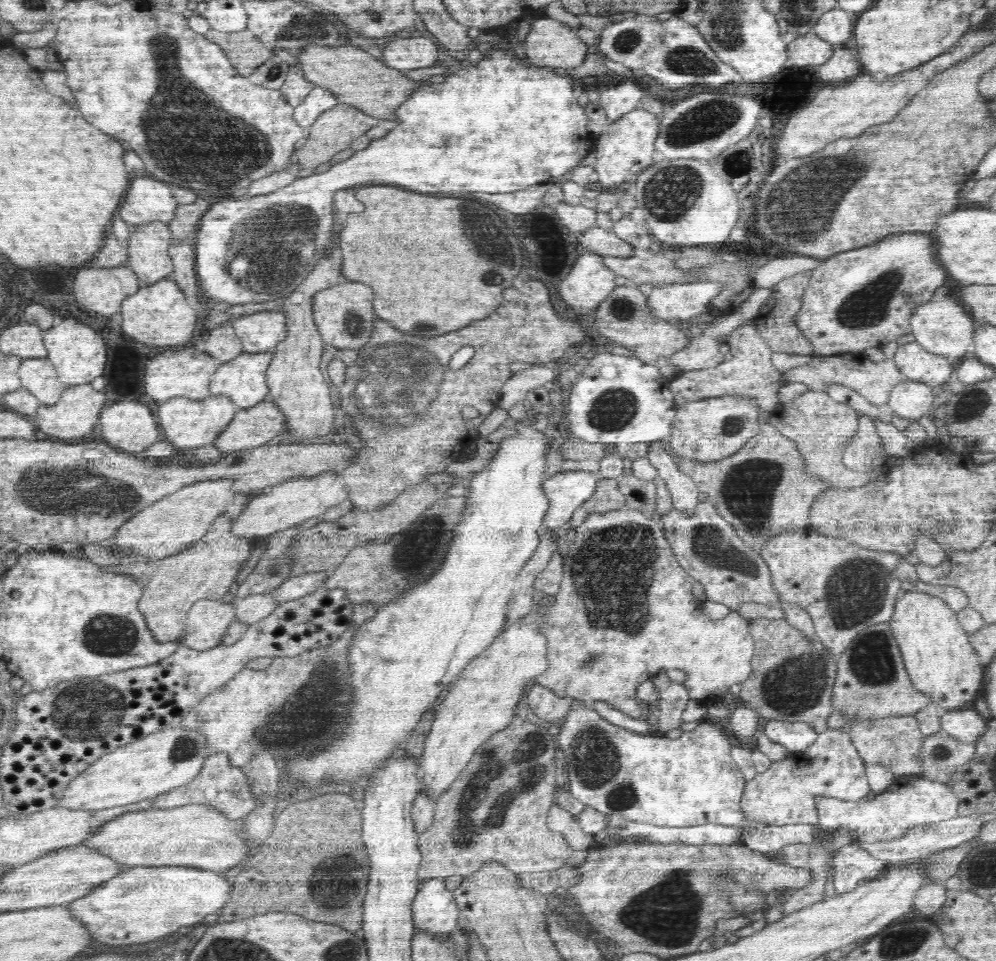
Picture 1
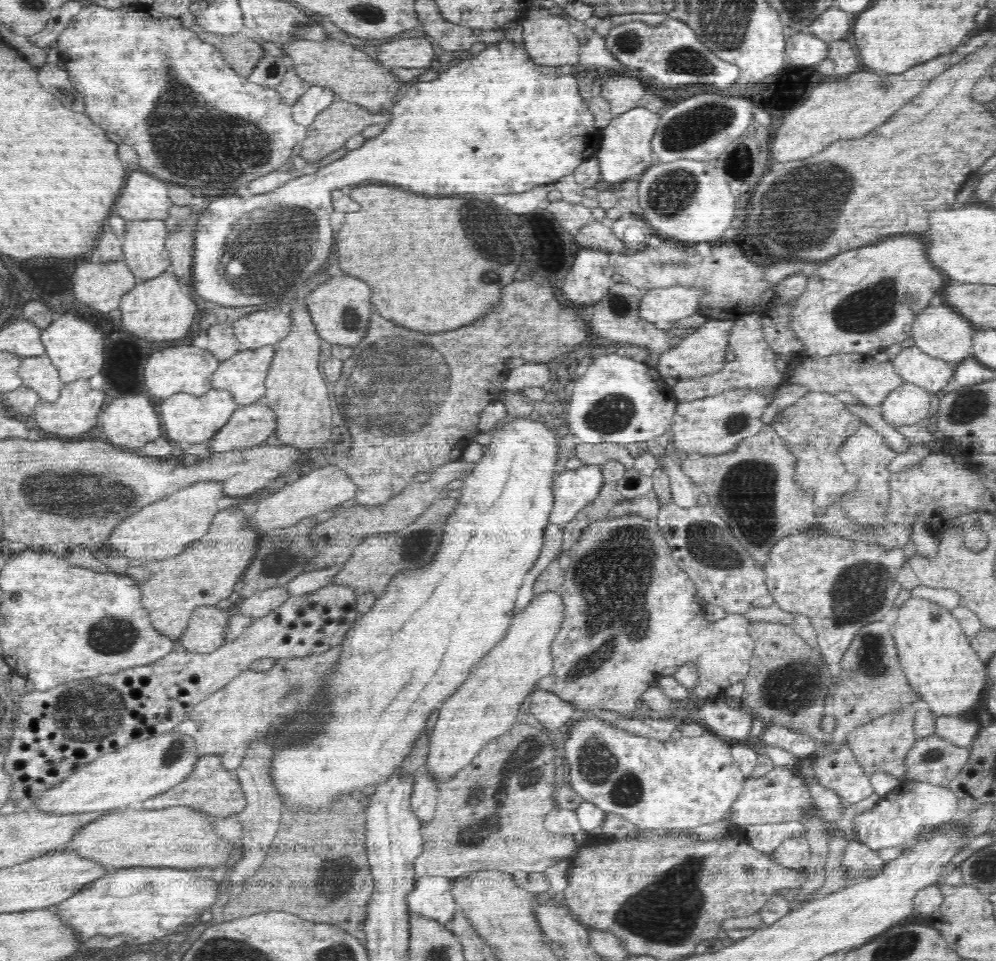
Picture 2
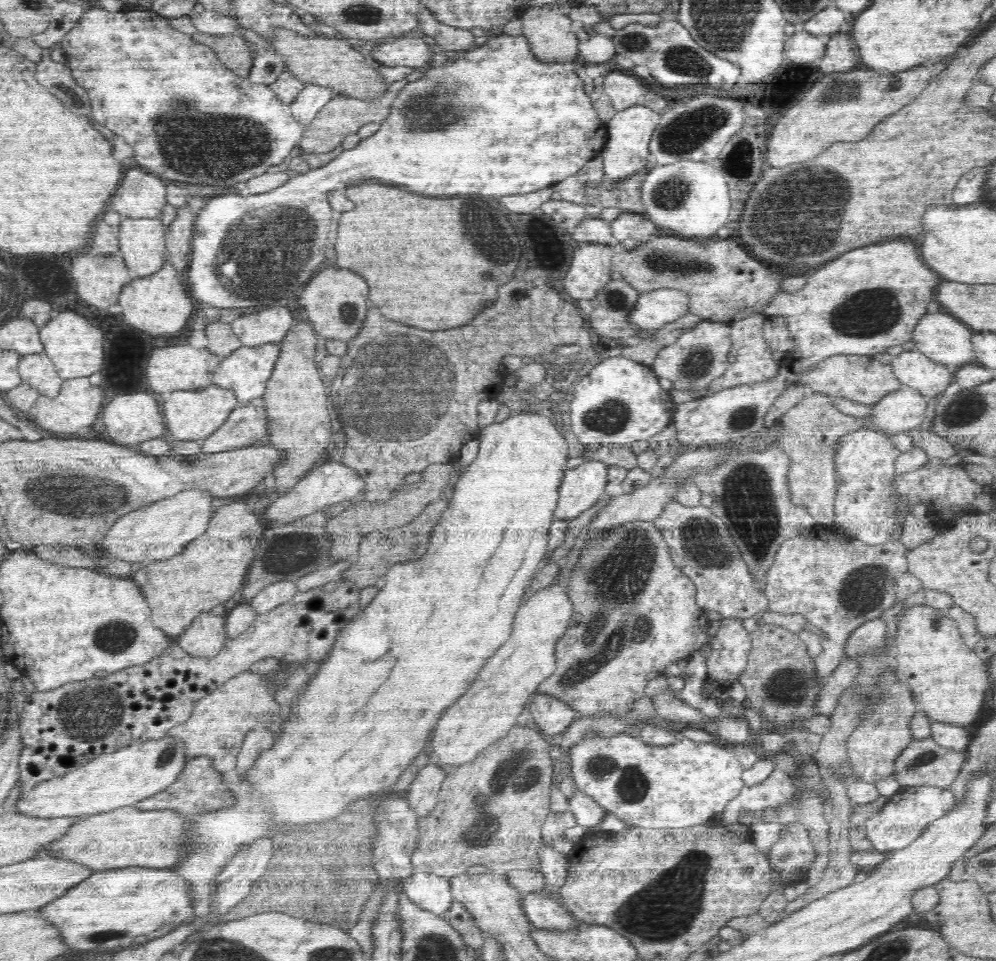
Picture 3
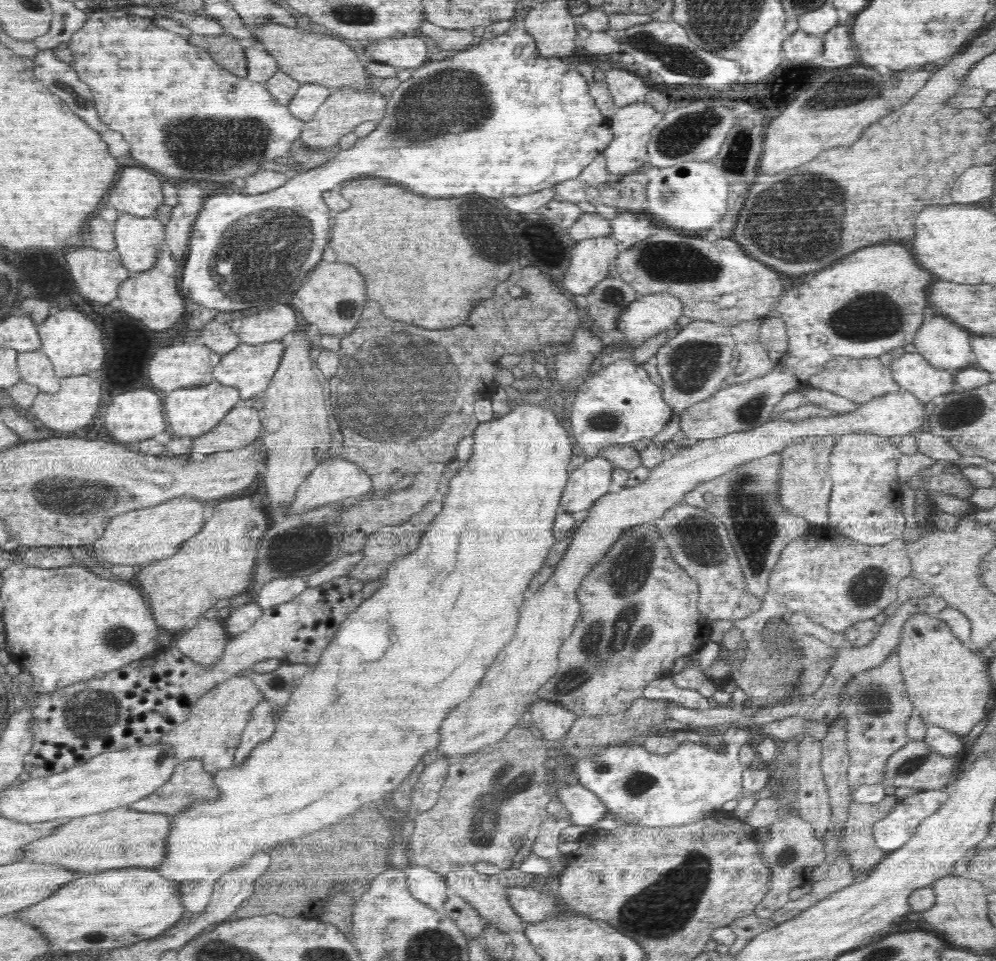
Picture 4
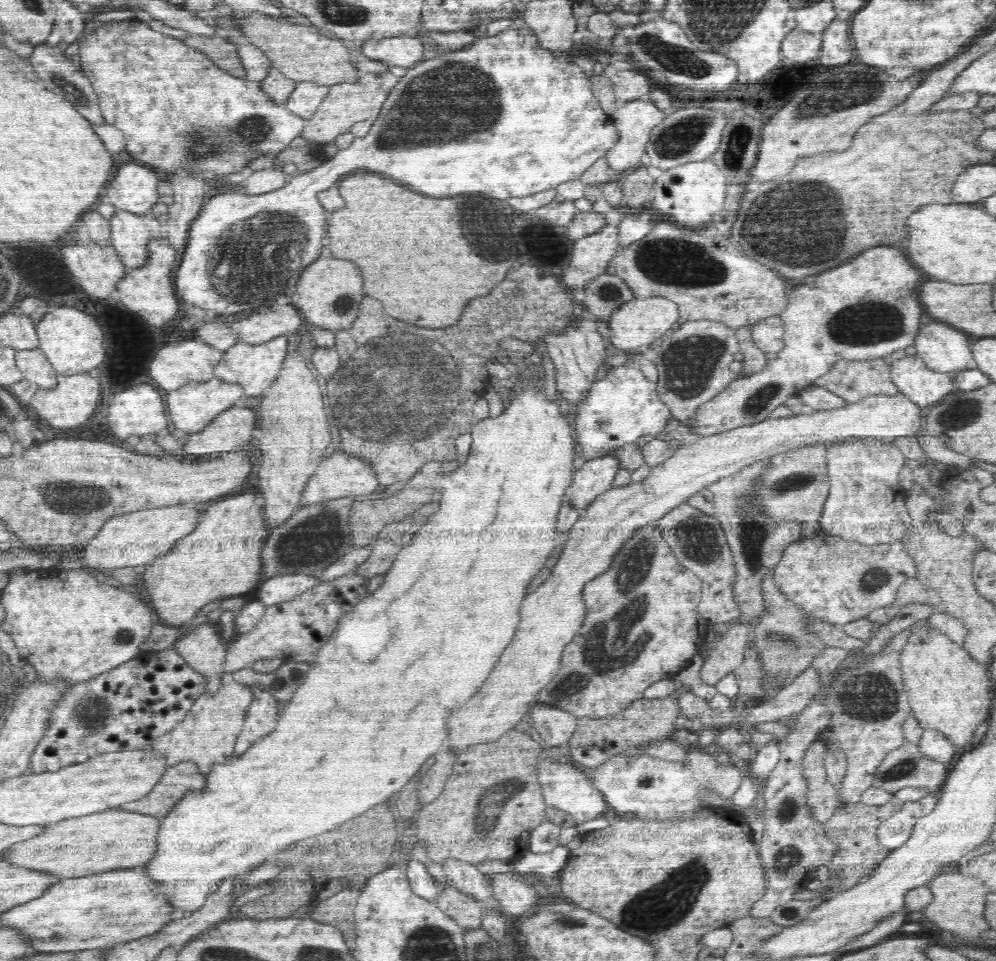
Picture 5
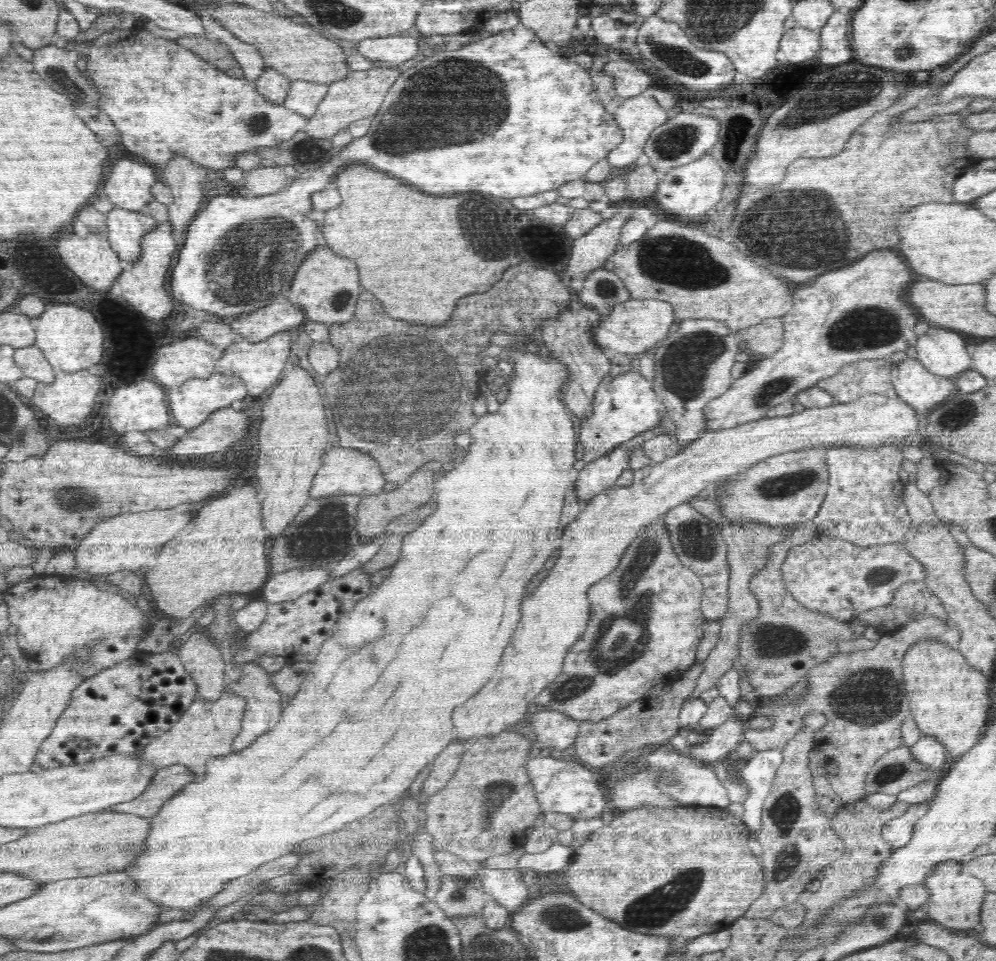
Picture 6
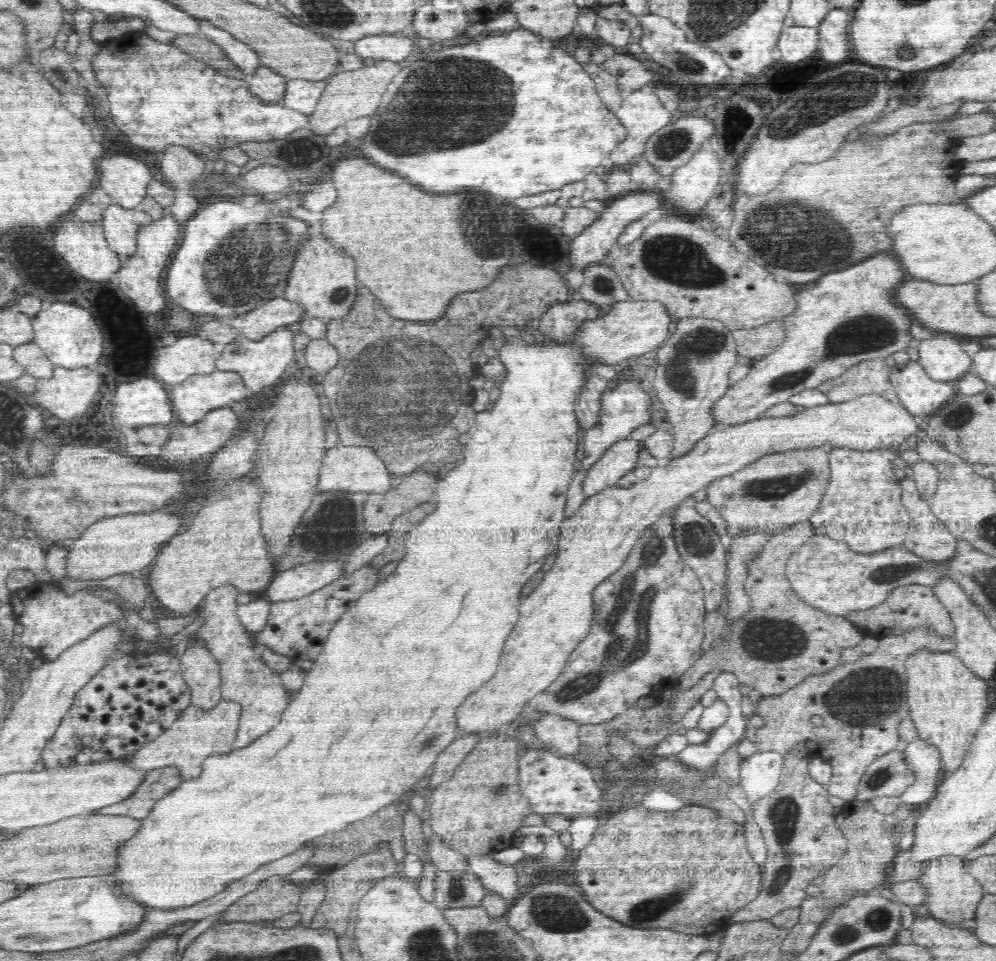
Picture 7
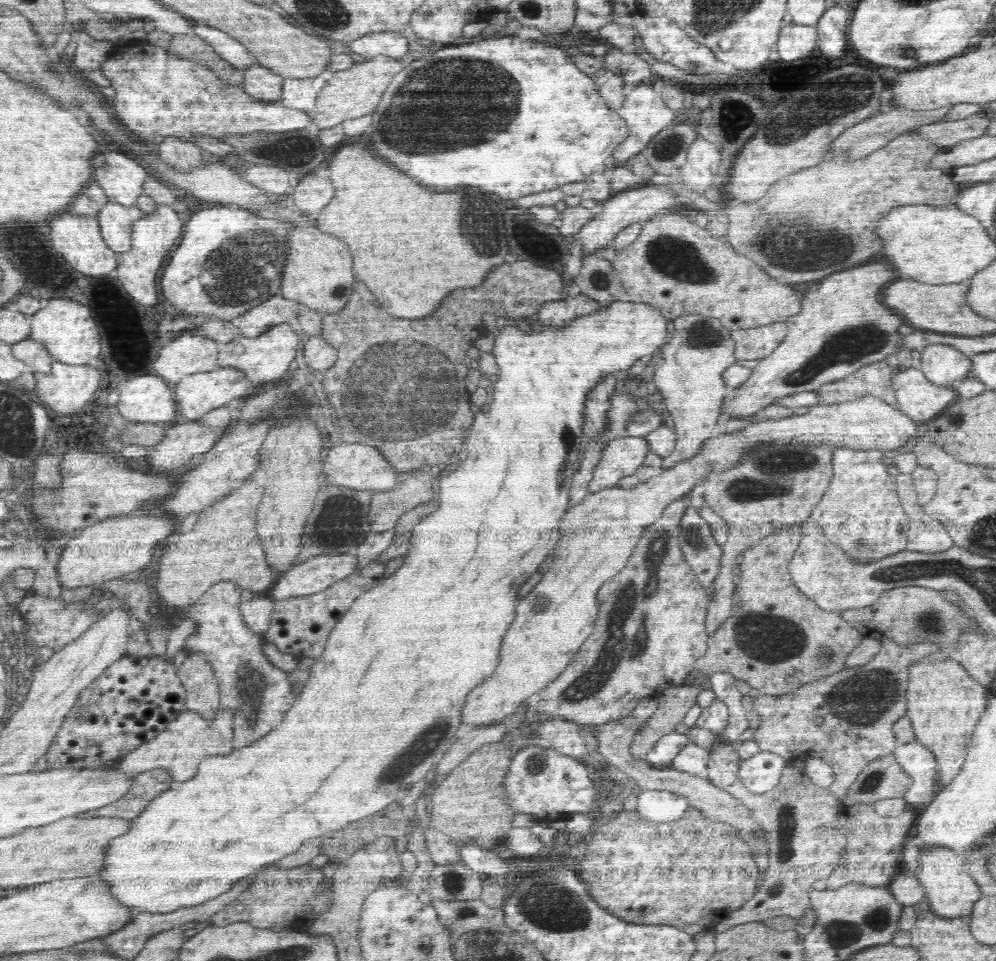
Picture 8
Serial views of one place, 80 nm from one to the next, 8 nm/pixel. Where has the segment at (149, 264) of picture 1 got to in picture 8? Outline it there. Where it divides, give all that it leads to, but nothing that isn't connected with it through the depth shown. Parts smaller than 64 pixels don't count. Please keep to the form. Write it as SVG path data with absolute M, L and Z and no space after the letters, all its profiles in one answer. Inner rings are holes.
M108 201L101 206L96 217L105 243L114 253L120 254L130 250L133 222L146 215L135 205L125 207Z

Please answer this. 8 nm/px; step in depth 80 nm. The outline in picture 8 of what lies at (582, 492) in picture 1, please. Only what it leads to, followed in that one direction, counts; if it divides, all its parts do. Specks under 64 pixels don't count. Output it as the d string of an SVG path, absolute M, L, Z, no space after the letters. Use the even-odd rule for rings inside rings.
M618 436L611 440L593 470L588 491L593 493L616 487L620 479L636 473L638 468L644 465L647 452L650 452L650 445L645 437Z

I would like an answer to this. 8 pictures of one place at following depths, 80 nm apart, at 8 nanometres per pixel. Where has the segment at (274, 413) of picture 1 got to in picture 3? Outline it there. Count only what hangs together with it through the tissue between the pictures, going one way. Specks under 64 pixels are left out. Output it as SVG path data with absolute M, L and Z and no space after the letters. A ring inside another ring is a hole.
M240 404L208 438L203 440L201 452L214 454L261 443L268 434L264 407Z

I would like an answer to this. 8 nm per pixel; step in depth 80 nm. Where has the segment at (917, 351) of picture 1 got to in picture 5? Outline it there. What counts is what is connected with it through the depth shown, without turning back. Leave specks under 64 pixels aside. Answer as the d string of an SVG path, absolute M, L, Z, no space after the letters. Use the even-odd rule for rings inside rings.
M908 356L902 360L890 359L890 376L892 382L898 387L899 392L906 396L908 400L911 400L914 404L920 407L930 406L930 404L937 404L943 399L949 392L957 389L955 381L950 378L949 373L934 372L930 370L921 358L916 356Z

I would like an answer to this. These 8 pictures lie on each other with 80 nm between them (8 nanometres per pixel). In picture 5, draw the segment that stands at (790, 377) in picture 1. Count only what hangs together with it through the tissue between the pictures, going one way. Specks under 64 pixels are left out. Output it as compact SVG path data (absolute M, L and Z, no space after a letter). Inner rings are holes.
M874 358L863 361L838 360L814 386L824 386L848 403L855 403L875 394L894 395L899 392L890 376L889 359Z

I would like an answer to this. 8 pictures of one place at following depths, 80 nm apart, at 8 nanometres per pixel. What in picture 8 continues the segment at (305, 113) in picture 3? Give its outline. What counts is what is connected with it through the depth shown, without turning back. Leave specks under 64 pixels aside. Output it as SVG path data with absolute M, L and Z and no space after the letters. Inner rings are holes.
M322 73L316 78L286 79L282 85L281 105L288 108L313 113L318 93L327 84L330 75Z

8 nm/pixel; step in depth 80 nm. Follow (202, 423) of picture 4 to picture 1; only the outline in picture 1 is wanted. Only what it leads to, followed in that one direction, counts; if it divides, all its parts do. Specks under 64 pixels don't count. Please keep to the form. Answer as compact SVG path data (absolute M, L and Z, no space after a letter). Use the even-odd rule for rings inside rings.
M210 395L204 400L176 397L164 402L160 401L157 405L163 439L184 452L204 446L204 444L212 444L239 411L232 399L224 395Z

